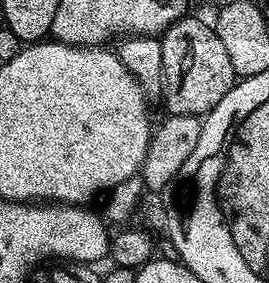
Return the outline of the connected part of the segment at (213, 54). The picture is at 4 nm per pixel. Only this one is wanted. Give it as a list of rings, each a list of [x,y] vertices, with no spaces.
[[[186,16],[165,29],[160,35],[163,52],[163,76],[161,98],[169,114],[179,116],[204,116],[209,114],[231,92],[238,81],[235,68],[227,57],[223,40],[219,40],[216,29],[201,18]]]

